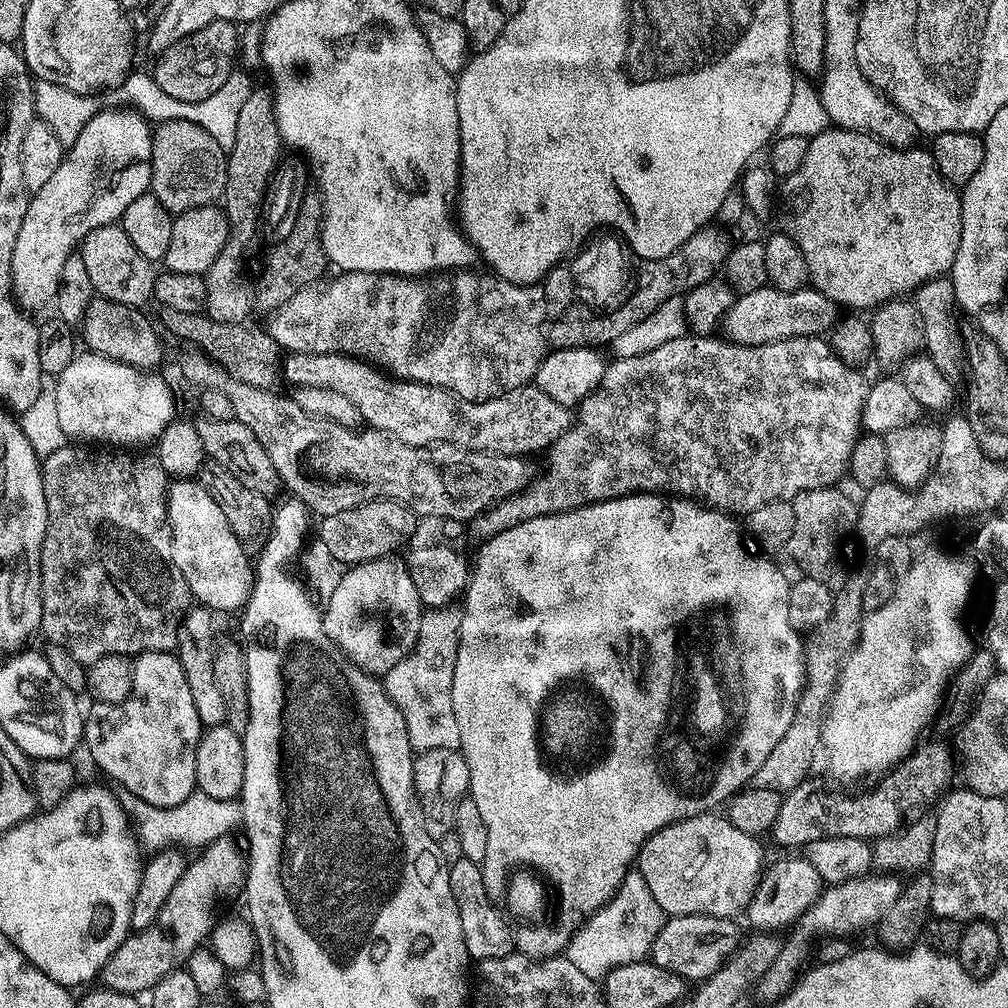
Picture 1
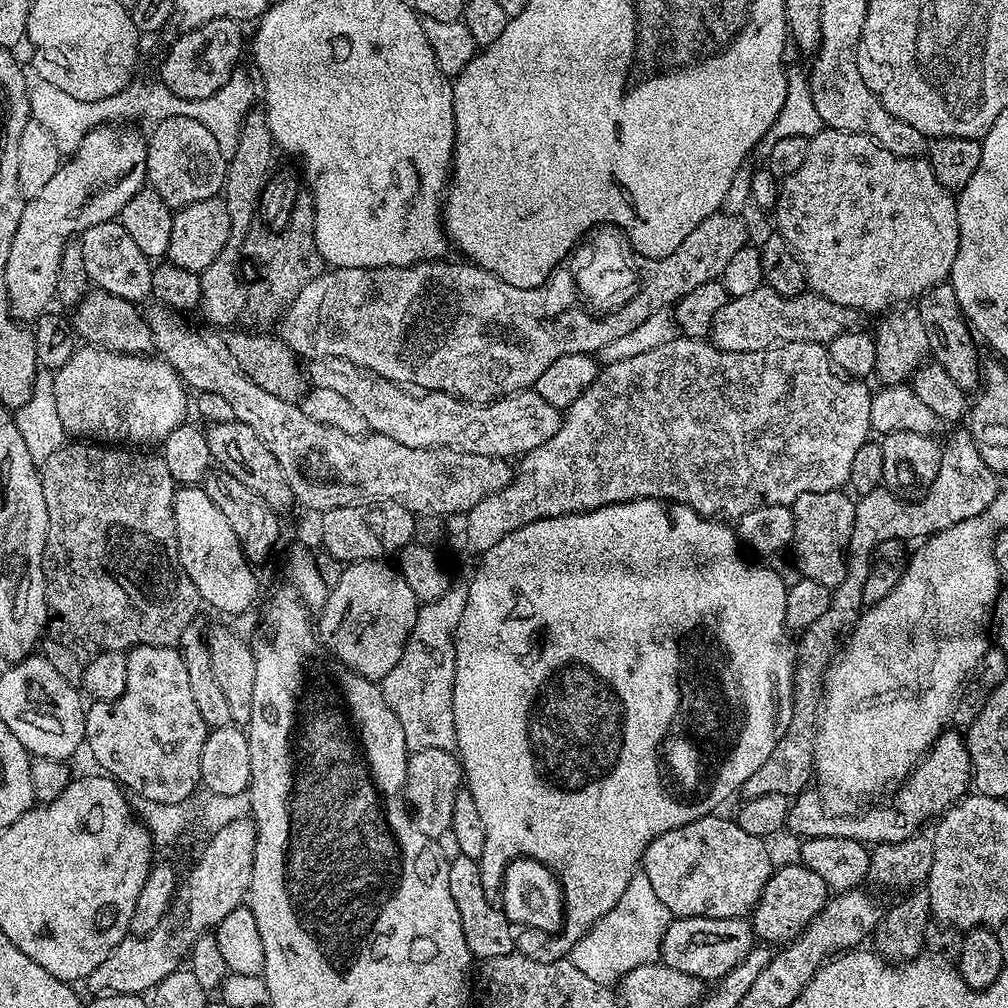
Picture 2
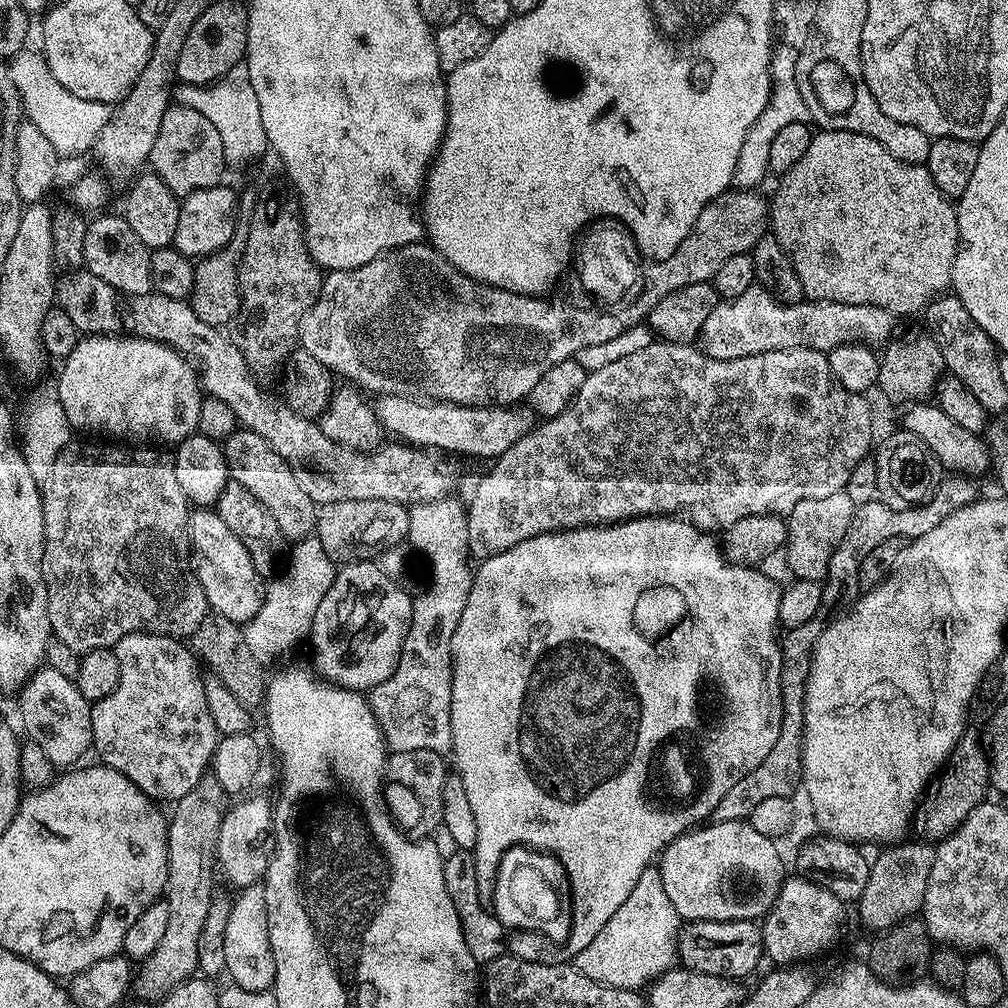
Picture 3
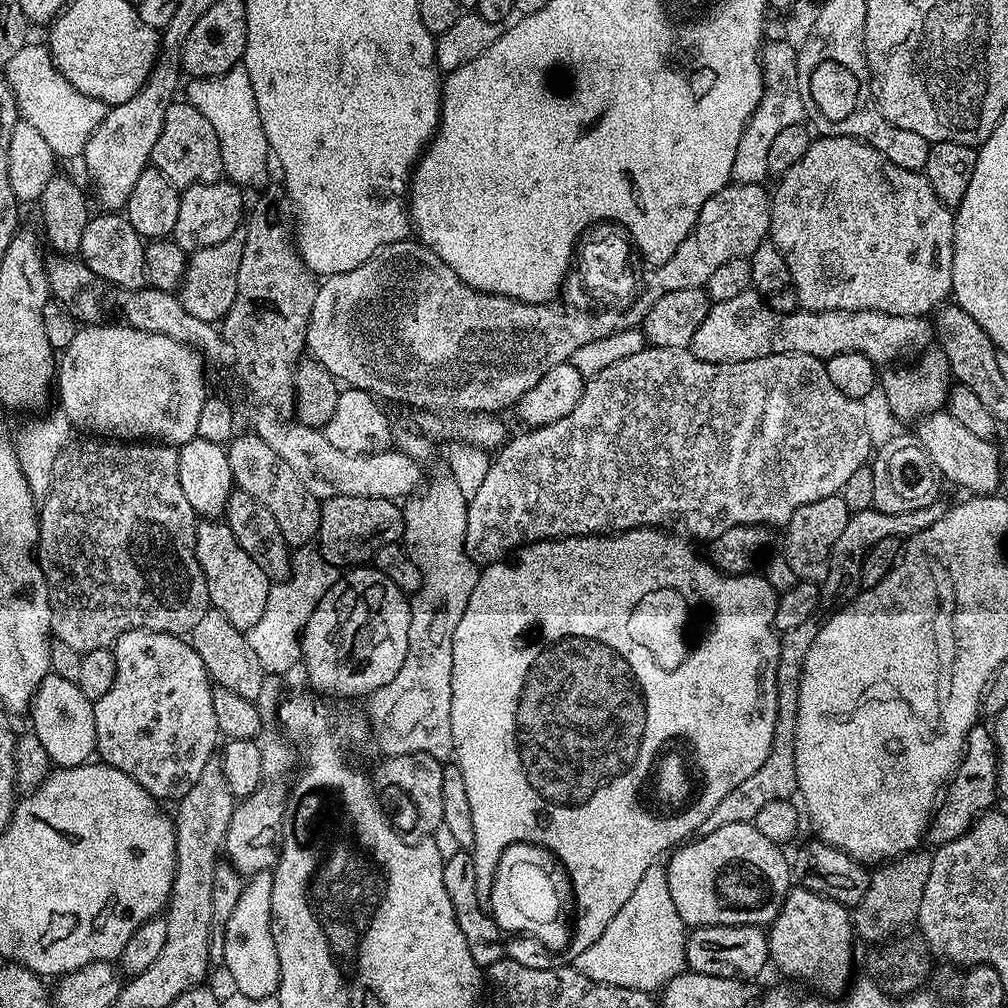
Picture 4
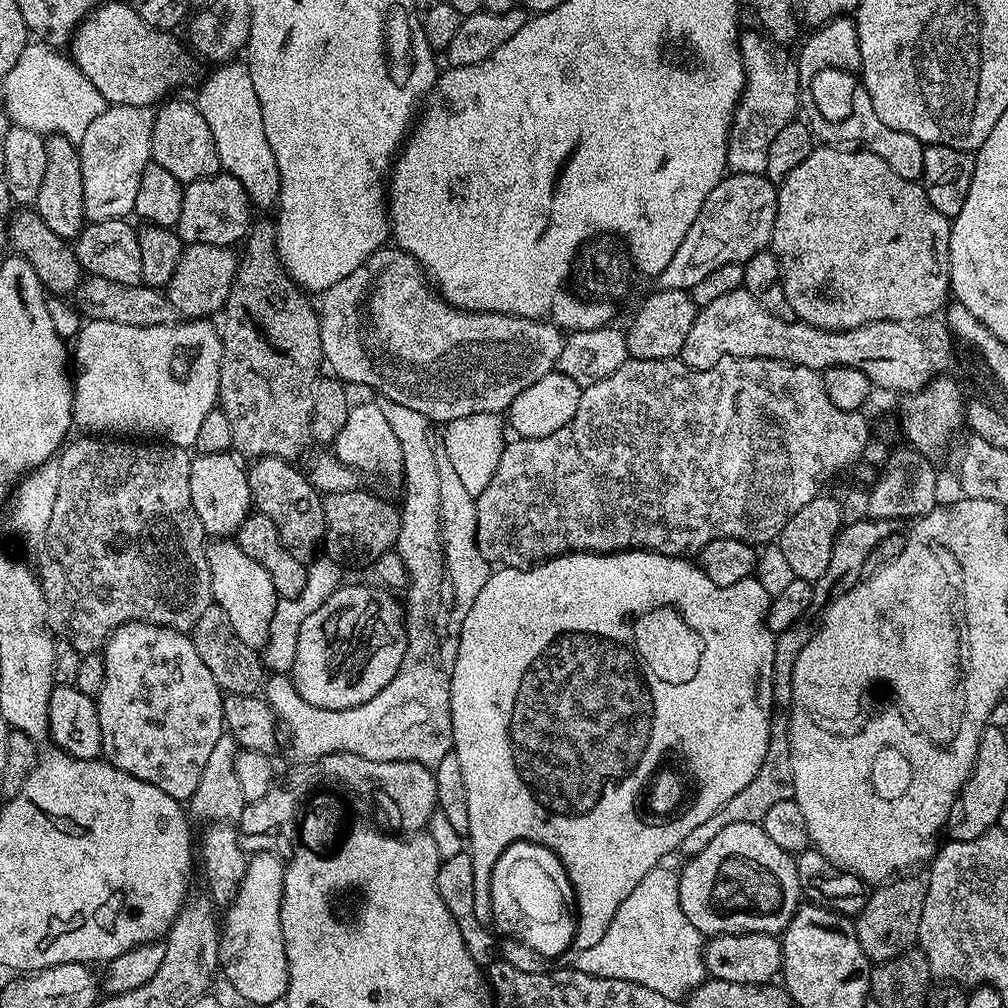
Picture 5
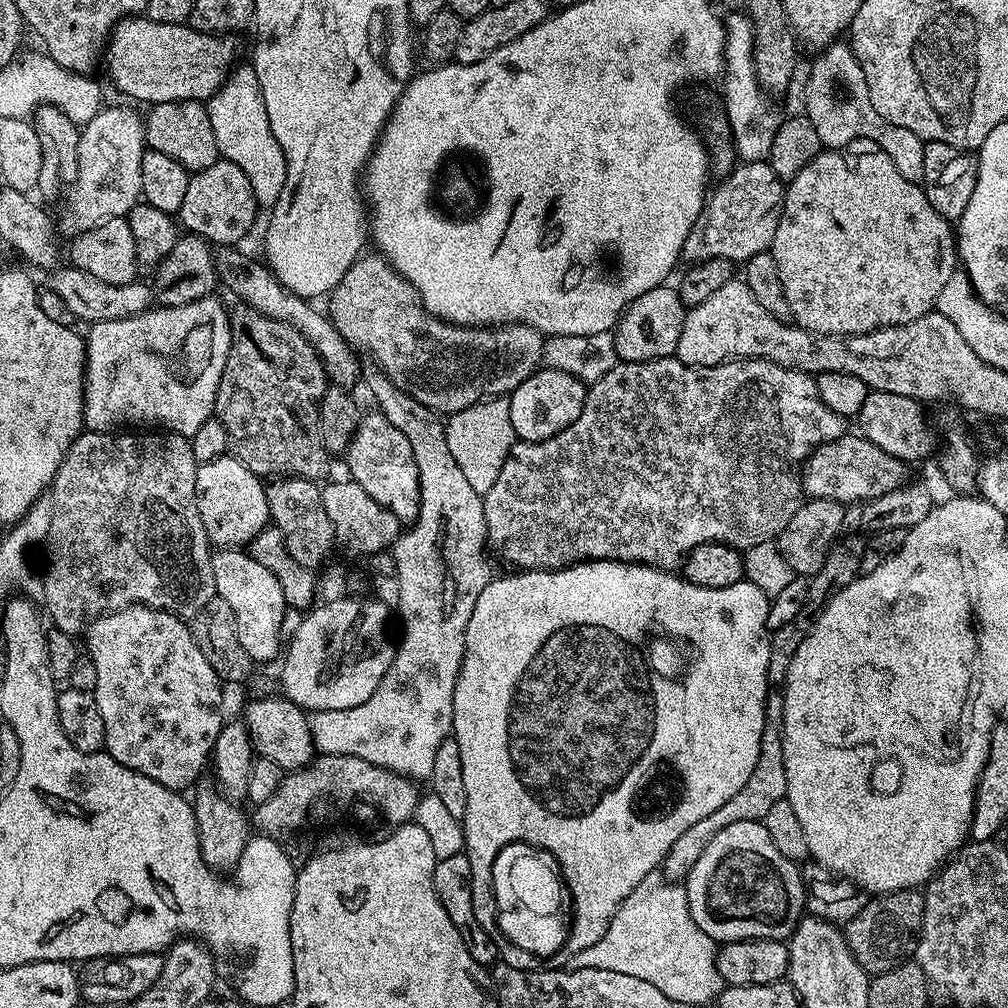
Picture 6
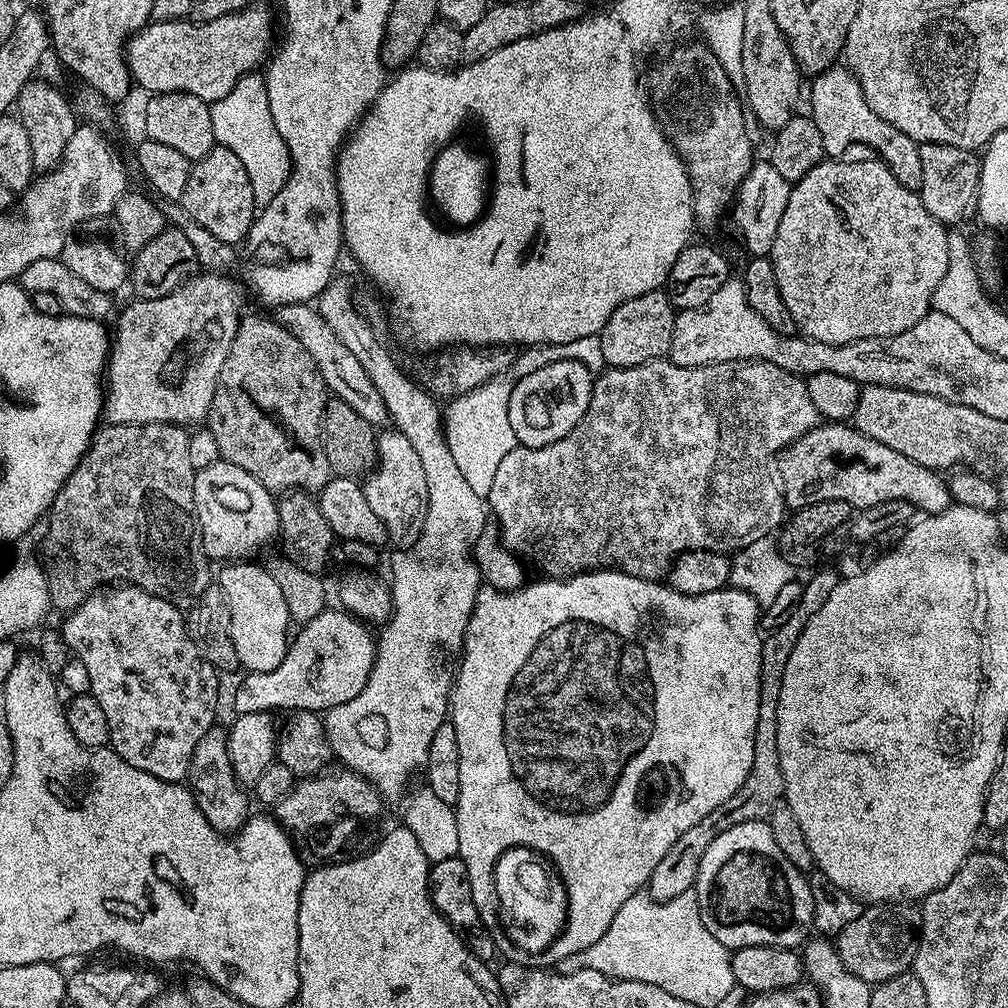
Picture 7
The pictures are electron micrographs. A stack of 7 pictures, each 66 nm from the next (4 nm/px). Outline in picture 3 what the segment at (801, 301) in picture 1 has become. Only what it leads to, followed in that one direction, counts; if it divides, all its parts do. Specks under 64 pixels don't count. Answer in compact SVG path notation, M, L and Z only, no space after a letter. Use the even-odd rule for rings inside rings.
M754 286L733 300L721 300L706 317L700 331L699 347L710 358L729 360L766 354L770 350L813 348L827 354L843 344L880 346L893 335L897 317L882 306L843 304L829 300L808 300L798 304L779 304L767 290Z

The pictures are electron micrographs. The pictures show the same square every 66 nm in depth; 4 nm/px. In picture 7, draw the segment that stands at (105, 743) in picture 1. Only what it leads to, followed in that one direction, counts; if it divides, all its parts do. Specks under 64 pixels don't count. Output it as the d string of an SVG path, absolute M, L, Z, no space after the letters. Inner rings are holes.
M114 586L94 592L74 611L67 613L63 620L62 635L68 651L75 659L82 662L82 666L86 666L86 674L90 674L90 694L98 702L98 706L102 706L102 710L106 713L106 722L110 722L108 744L112 751L117 752L126 762L130 762L130 766L138 766L138 770L146 770L146 774L154 774L154 778L162 778L171 784L187 781L188 767L192 761L194 746L198 746L198 742L202 742L204 735L217 723L216 699L220 696L219 678L221 679L221 677L210 662L206 662L200 657L200 652L194 646L192 639L188 637L185 613L175 604L166 602L141 588Z

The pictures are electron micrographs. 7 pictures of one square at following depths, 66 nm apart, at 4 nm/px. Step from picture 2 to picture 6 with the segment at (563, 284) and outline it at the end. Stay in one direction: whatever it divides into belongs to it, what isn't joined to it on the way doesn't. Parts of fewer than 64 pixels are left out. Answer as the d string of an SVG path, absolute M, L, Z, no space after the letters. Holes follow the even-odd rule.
M765 161L737 163L732 171L723 177L720 185L711 189L704 210L694 222L690 234L684 243L683 259L688 262L726 258L733 262L743 262L754 254L771 249L774 230L778 230L780 212L784 208L785 181ZM369 254L361 255L359 260L352 263L350 270L346 270L342 282L338 282L338 286L332 289L330 293L326 312L340 335L340 339L348 345L349 349L356 350L356 348L361 348L362 351L369 352L369 354L372 355L371 363L379 368L380 371L384 372L386 378L390 378L390 382L392 382L398 390L402 390L407 396L414 398L419 404L426 406L434 413L451 414L466 410L470 406L480 403L481 400L507 397L522 381L526 378L530 378L532 373L537 371L538 365L541 363L545 337L537 332L535 328L530 328L525 324L501 324L487 328L467 328L465 324L447 324L444 320L440 320L436 316L430 316L428 314L424 305L420 303L420 295L416 293L414 286L410 282L406 282L406 278L402 274L398 274L393 270L383 256L379 254L368 255Z

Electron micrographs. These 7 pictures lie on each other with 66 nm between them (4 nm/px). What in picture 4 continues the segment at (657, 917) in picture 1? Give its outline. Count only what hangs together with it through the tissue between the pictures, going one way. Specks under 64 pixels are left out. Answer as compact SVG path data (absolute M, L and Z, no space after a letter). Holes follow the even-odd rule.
M659 863L652 864L638 882L634 894L614 914L610 926L602 938L578 954L574 966L586 978L599 984L622 986L649 994L663 989L686 968L686 925L674 910L674 898L670 898L667 871Z

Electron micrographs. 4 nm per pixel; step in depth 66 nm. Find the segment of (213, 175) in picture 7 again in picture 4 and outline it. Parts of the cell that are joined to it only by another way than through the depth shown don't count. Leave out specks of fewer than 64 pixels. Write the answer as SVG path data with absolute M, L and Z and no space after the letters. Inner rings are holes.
M227 178L218 179L213 184L191 184L189 188L183 189L178 206L178 222L174 222L171 239L189 254L198 248L209 248L218 246L218 242L226 242L233 234L241 231L246 216L243 194L241 185Z

